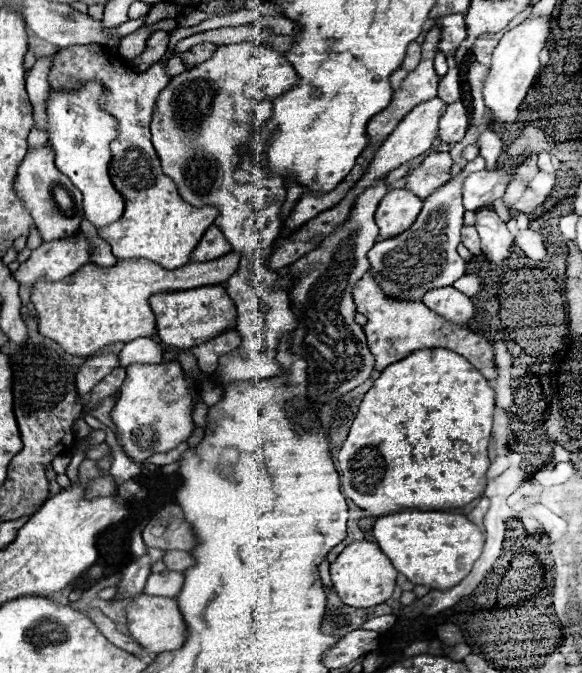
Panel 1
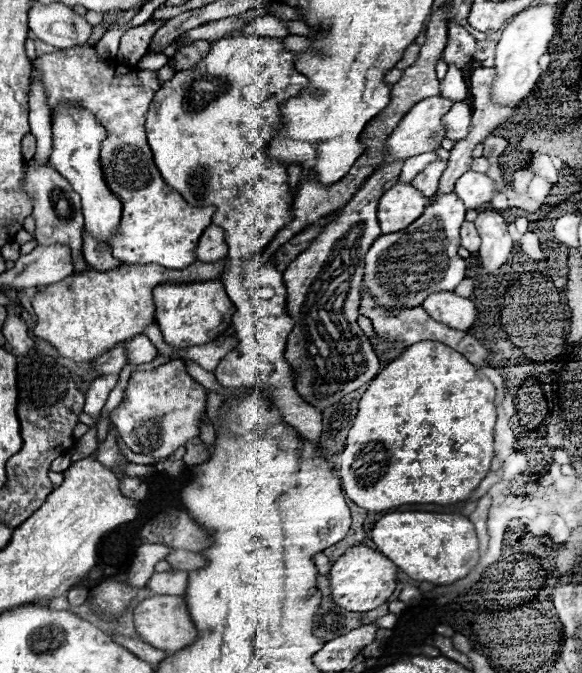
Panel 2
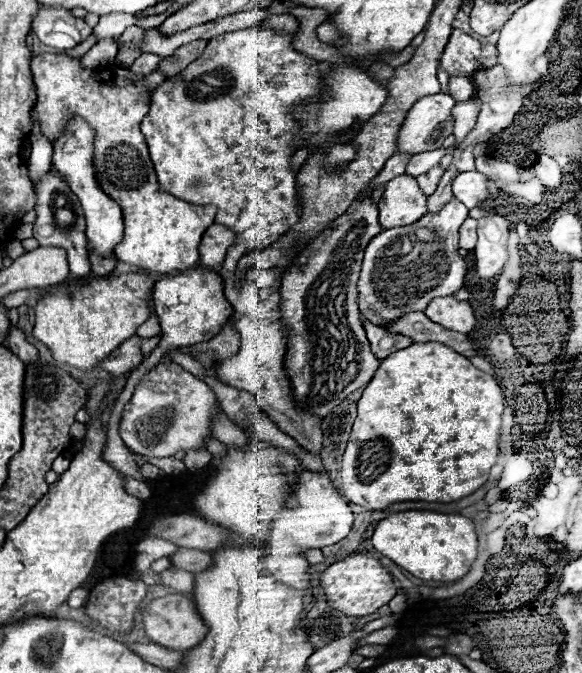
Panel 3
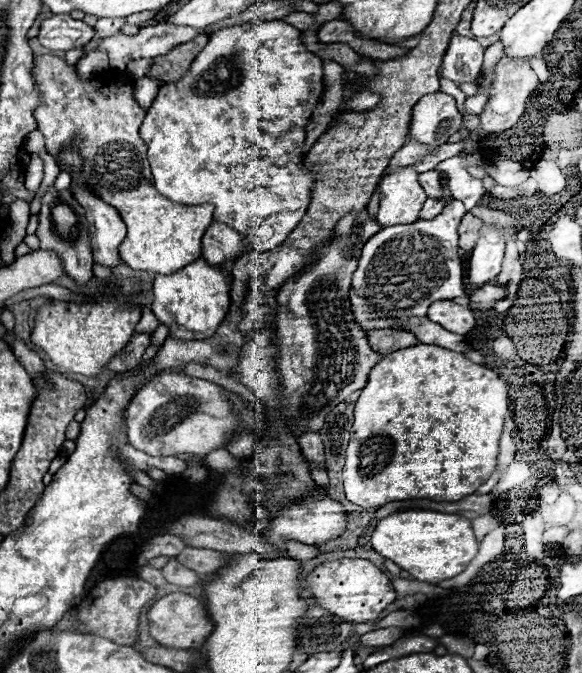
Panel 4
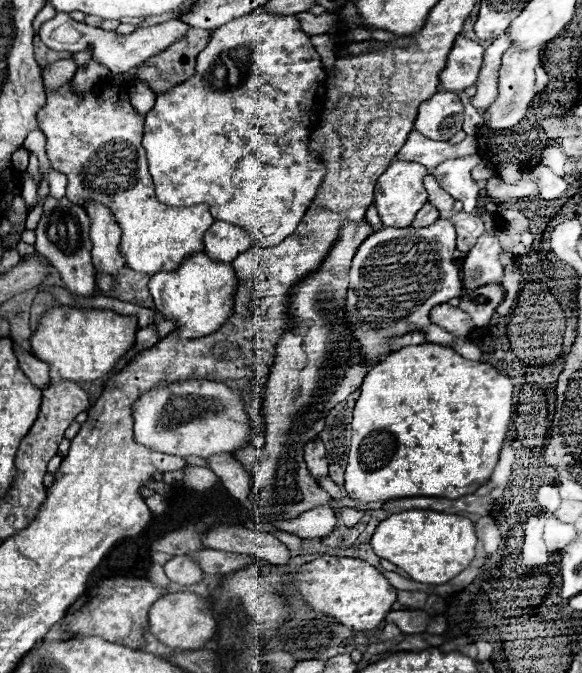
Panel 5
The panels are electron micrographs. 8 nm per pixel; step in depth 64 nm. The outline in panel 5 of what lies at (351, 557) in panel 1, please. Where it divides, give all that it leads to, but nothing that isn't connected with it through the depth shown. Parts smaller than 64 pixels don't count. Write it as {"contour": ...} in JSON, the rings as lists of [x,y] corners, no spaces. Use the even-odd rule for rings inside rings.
{"contour":[[[322,556],[294,574],[292,584],[296,592],[308,602],[312,610],[334,616],[340,624],[354,630],[376,630],[396,602],[396,588],[372,564],[358,558]]]}

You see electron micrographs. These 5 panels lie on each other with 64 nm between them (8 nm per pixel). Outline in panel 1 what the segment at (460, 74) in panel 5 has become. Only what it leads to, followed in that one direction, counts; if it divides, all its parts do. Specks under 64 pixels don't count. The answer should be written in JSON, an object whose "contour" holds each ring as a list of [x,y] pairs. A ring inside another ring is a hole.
{"contour":[[[448,14],[442,16],[440,20],[426,20],[422,34],[418,36],[418,44],[424,42],[424,36],[428,30],[432,30],[434,26],[440,28],[440,44],[438,48],[448,56],[454,54],[456,48],[460,46],[460,42],[466,38],[466,26],[464,26],[464,14]]]}

